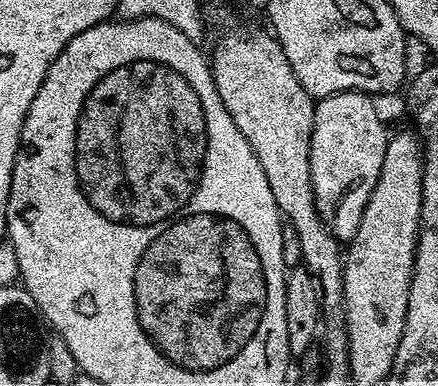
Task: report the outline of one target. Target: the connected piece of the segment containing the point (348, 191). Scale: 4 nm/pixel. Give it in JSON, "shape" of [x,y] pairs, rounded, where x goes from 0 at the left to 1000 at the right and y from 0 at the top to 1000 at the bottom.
{"shape":[[[769,238],[760,249],[737,249],[721,262],[715,282],[715,334],[710,337],[710,482],[715,484],[715,510],[719,534],[737,565],[737,575],[756,596],[756,606],[772,627],[795,627],[820,596],[820,575],[829,575],[829,544],[838,544],[838,523],[847,513],[847,492],[856,492],[856,472],[865,472],[865,440],[874,440],[874,399],[888,376],[890,345],[879,342],[879,321],[870,313],[870,301],[861,293],[861,280],[852,272],[854,251],[831,238]]]}

